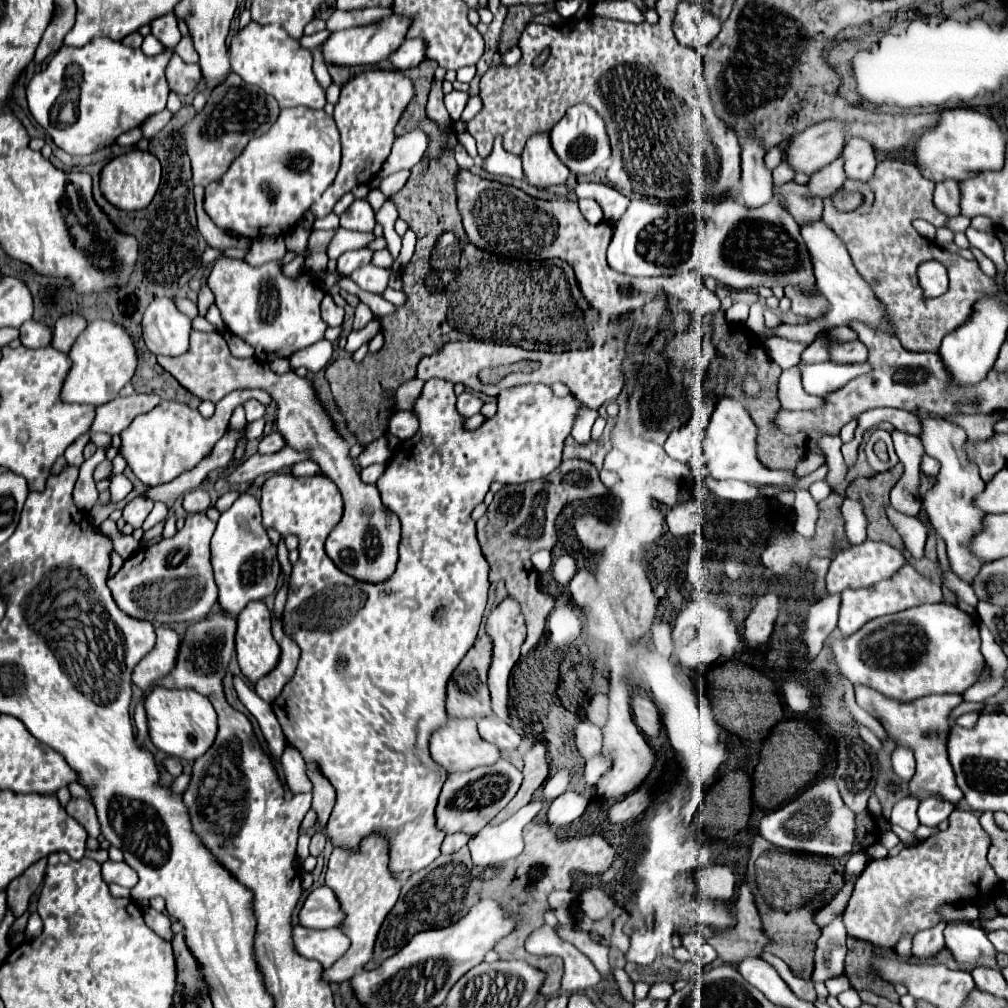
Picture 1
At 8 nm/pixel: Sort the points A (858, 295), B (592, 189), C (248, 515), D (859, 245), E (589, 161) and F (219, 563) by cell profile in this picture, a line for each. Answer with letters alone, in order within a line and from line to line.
A
B
C F
D
E

